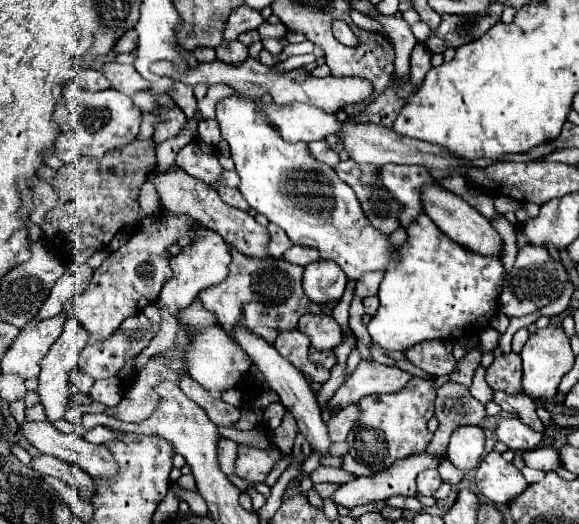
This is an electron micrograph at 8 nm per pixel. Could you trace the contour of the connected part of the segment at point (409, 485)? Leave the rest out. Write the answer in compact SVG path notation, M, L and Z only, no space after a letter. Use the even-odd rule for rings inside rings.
M426 453L414 455L406 461L396 461L390 469L376 473L372 477L356 477L354 481L338 487L332 495L332 503L334 505L342 505L342 507L356 507L356 505L368 505L368 503L376 503L376 501L386 501L392 495L416 495L416 475L420 471L426 469L436 469L440 461L430 461L430 457L426 457Z

